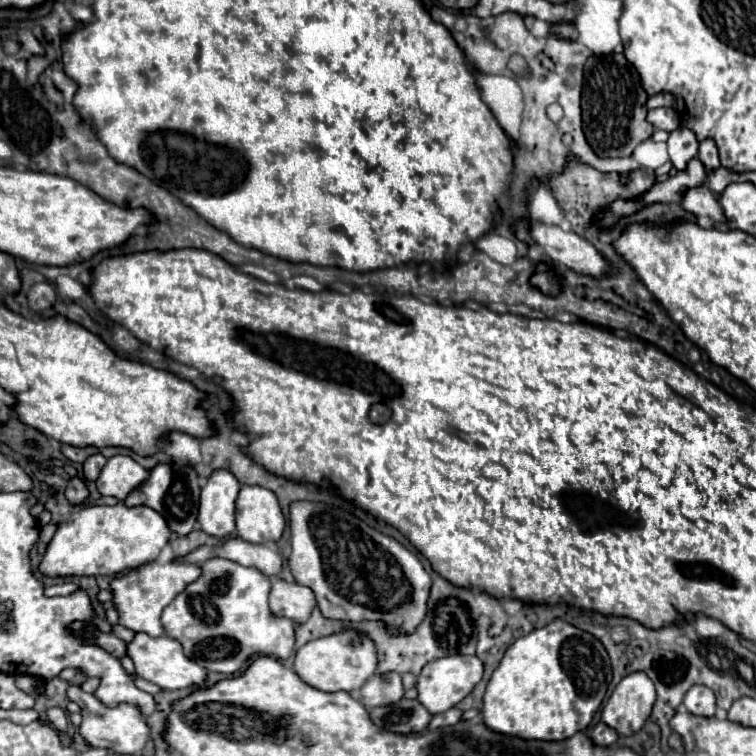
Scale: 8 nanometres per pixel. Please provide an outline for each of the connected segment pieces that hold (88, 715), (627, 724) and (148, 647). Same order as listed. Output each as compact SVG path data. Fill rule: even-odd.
M68 686L68 698L82 708L82 724L78 726L78 732L90 746L112 750L118 754L138 754L148 742L148 726L144 722L144 716L132 704L106 708L94 698L94 694L82 692L80 686Z
M644 672L626 676L612 692L602 710L602 722L614 728L620 736L632 736L632 726L644 726L652 714L656 690Z
M136 632L134 638L128 642L126 654L132 658L136 666L136 674L152 684L158 684L164 690L182 690L188 686L202 686L206 680L206 670L192 660L188 660L182 652L182 644L178 640L168 638L168 636L158 636L152 638L144 632Z

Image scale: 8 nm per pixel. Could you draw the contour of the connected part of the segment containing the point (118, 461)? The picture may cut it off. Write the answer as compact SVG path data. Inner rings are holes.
M114 456L102 468L96 486L102 496L114 496L118 500L126 500L126 496L134 492L138 484L144 484L146 476L148 472L130 456Z

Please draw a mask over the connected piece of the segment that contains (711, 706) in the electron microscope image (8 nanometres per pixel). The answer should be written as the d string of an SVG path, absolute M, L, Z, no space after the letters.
M694 686L684 696L684 706L694 716L714 716L716 696L706 686Z

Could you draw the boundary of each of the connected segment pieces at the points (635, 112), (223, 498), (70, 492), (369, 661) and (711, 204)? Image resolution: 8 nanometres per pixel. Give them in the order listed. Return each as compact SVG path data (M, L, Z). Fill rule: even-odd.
M624 54L590 56L584 68L582 130L600 158L626 158L640 142L652 138L654 128L646 122L646 100L648 94L640 86L638 72Z
M214 470L202 488L198 522L200 528L214 538L228 538L234 534L234 514L240 482L228 470Z
M78 476L70 478L68 488L66 488L66 498L72 504L82 504L88 498L88 490L86 490L86 484L84 484L82 478L78 478Z
M346 630L342 634L332 634L326 638L312 640L298 648L296 660L294 660L294 672L312 688L318 688L322 692L352 692L360 690L362 684L376 672L376 648L372 640L366 636Z
M696 186L696 188L686 190L680 206L694 216L710 216L718 222L726 222L722 216L722 208L720 208L718 200L712 196L712 192L706 186Z

